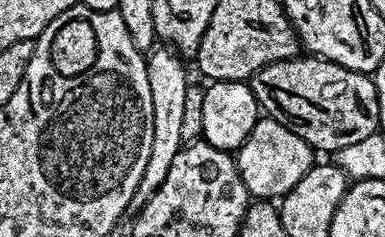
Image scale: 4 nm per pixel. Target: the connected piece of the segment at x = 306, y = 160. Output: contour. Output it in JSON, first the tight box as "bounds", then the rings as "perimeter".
{"bounds":[236,118,316,201],"perimeter":[[[259,118],[256,126],[252,126],[250,137],[242,143],[236,152],[238,173],[251,197],[273,201],[289,194],[292,186],[308,174],[308,170],[316,162],[315,149],[311,148],[300,134],[292,134],[286,124],[269,118]]]}

